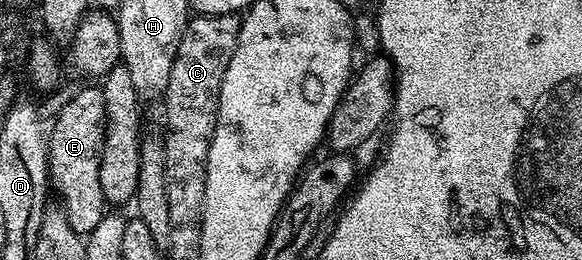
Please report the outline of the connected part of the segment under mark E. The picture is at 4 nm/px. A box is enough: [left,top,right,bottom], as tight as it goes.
[48,86,108,235]

